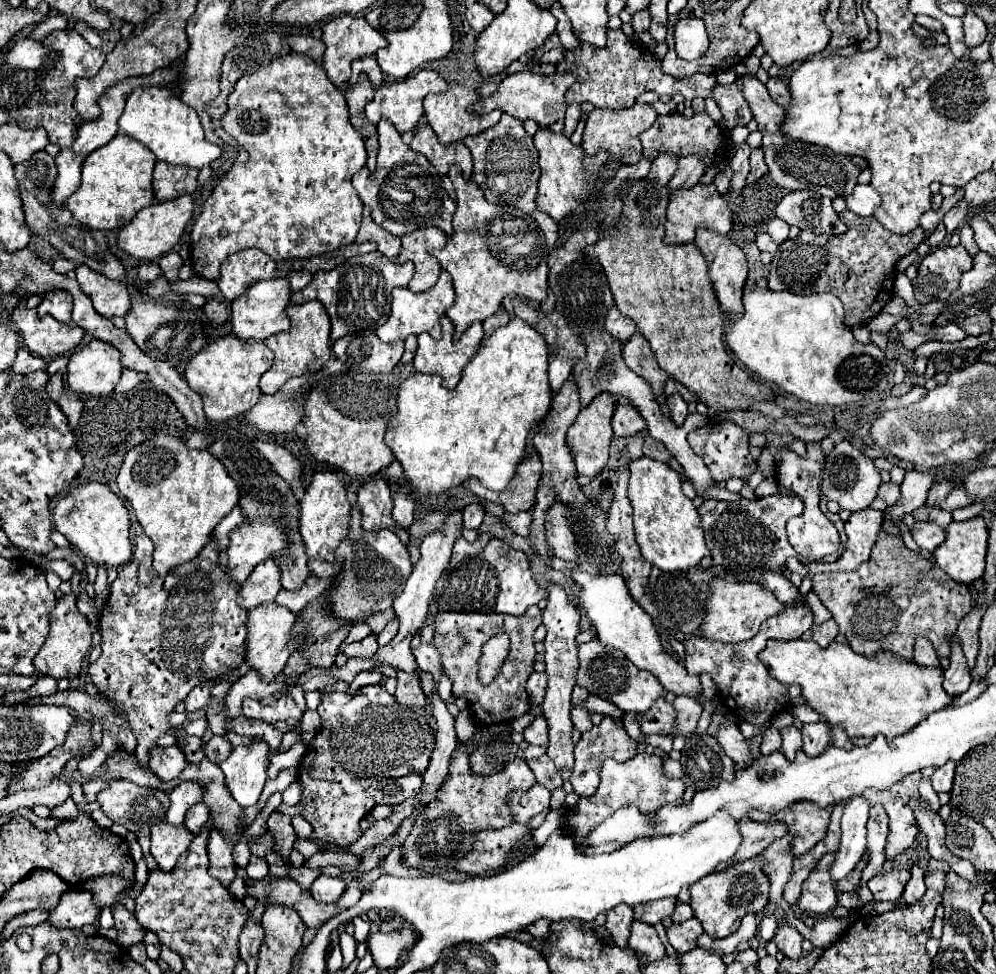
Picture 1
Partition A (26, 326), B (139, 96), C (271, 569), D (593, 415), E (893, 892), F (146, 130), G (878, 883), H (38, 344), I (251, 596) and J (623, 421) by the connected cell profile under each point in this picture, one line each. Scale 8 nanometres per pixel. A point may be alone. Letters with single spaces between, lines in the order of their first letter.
A H
B F
C I
D
E G
J

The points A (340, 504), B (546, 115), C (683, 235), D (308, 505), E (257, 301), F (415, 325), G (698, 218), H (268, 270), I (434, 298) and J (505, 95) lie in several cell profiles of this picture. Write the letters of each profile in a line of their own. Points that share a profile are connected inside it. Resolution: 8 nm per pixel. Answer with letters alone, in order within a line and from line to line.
A D
B J
C G
E
F I
H

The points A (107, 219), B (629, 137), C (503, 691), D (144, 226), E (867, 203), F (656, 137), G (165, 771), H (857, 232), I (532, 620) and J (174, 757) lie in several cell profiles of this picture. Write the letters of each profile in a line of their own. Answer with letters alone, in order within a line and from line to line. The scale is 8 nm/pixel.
A
B
C I
D
E
F
G J
H

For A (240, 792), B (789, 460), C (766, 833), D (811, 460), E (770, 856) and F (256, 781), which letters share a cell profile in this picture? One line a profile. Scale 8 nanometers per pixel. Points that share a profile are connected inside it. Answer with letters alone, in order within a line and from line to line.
A F
B D
C
E

